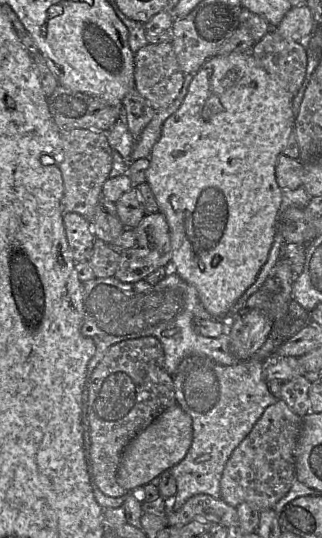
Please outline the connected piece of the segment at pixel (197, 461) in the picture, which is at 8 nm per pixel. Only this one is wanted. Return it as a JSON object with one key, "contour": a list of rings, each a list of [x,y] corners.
{"contour":[[[271,330],[271,334],[263,346],[247,361],[241,361],[234,365],[222,365],[205,355],[191,355],[180,362],[172,375],[176,404],[179,404],[192,418],[193,439],[185,457],[170,470],[162,472],[161,478],[157,477],[151,481],[158,486],[162,478],[171,474],[177,482],[175,496],[172,500],[166,500],[166,513],[180,509],[189,498],[197,494],[208,494],[215,499],[221,499],[220,480],[230,455],[250,433],[264,410],[280,400],[268,388],[264,377],[263,361],[274,355],[278,346],[283,342],[279,337],[273,337]]]}

